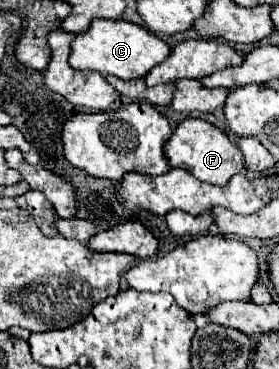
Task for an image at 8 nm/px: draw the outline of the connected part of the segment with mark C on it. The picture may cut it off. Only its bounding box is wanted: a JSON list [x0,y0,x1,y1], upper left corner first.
[70,19,170,79]

